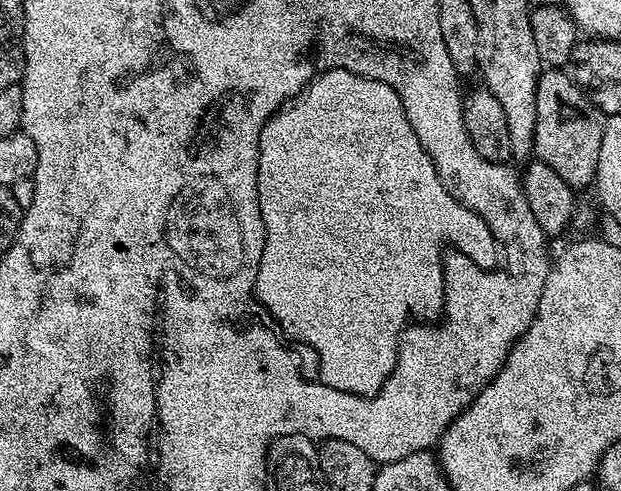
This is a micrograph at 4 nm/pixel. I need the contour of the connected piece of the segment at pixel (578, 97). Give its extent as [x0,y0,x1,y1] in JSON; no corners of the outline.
[535,69,605,189]

